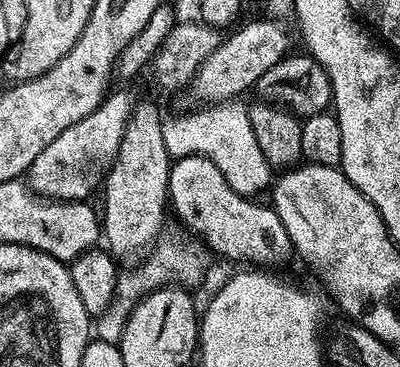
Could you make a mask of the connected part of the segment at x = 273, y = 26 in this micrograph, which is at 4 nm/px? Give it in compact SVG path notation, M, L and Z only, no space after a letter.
M262 19L263 21L249 21L242 29L234 28L222 40L221 44L203 59L199 71L192 79L191 90L201 103L216 103L232 101L240 98L256 86L263 71L271 71L275 63L279 63L290 52L289 33L280 20Z

